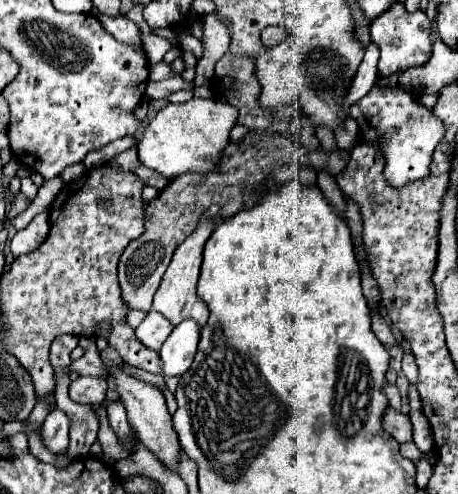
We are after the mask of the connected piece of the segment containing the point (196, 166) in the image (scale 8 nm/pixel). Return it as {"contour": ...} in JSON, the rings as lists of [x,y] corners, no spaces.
{"contour":[[[190,99],[188,103],[168,103],[144,129],[144,135],[138,143],[138,157],[144,163],[144,167],[154,169],[162,173],[168,179],[176,179],[184,173],[210,173],[220,163],[220,157],[224,155],[224,149],[230,143],[230,131],[236,127],[238,121],[238,109],[234,105],[228,105],[222,99]]]}

